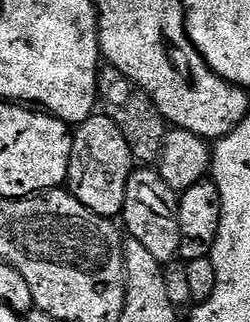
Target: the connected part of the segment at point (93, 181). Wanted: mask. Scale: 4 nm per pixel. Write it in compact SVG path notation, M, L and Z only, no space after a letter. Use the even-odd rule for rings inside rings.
M94 114L76 125L71 146L67 191L79 198L79 202L83 202L87 210L100 216L120 217L125 210L127 182L133 171L135 161L127 146L127 138L123 138L119 126L115 126L109 116Z

